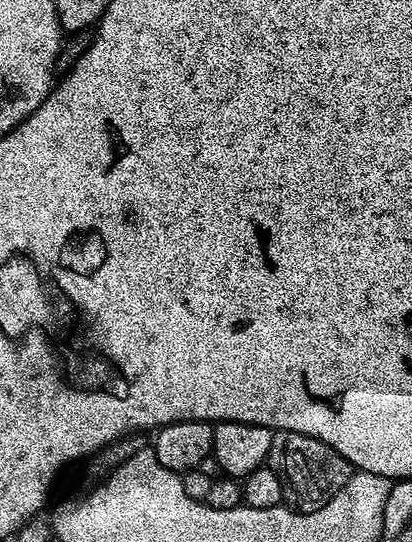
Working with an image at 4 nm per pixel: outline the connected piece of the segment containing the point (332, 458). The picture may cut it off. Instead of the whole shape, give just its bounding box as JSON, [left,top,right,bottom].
[268,432,352,511]

